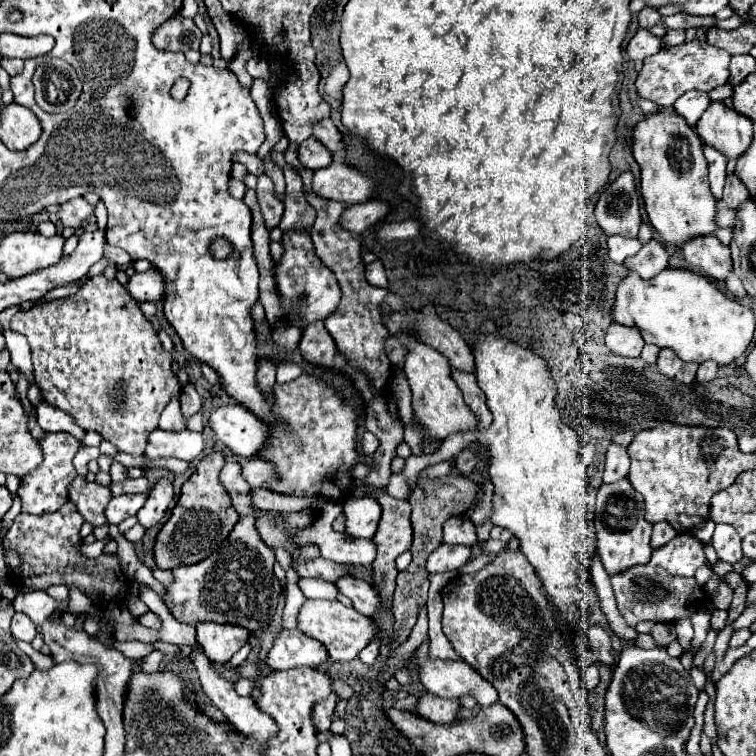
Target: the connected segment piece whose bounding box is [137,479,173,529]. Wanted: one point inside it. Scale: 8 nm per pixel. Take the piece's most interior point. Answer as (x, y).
(161, 494)

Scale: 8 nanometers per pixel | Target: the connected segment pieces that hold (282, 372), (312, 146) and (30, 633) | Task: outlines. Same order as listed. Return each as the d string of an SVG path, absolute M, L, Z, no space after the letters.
M283 363L277 367L277 383L283 385L283 383L289 383L293 379L297 379L301 375L301 367L299 365L293 365L293 363Z
M309 137L307 141L303 141L299 145L299 159L303 161L303 165L307 165L309 169L319 169L319 167L327 167L333 161L333 155L329 153L329 149L323 147L323 143L315 137Z
M15 613L13 623L11 623L11 633L21 641L33 641L35 625L25 613Z

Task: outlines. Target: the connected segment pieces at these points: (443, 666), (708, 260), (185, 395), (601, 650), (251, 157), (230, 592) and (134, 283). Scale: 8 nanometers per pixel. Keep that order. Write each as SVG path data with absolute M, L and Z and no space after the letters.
M429 641L421 643L415 651L415 659L419 665L419 679L425 685L427 693L443 697L443 699L459 699L463 695L471 695L477 705L487 707L497 701L495 687L479 677L471 665L465 661L429 661Z
M715 235L699 237L699 241L687 241L683 245L685 261L693 267L699 267L705 275L715 281L725 281L727 275L733 271L731 249L723 245Z
M187 383L187 385L182 388L180 405L185 417L191 417L193 413L199 411L199 407L201 407L201 395L195 391L195 387L193 387L191 383Z
M589 625L587 635L589 635L589 647L591 647L589 651L591 651L591 655L597 661L605 663L605 665L615 663L615 651L613 651L609 633L601 625Z
M245 151L235 153L233 161L235 161L235 163L243 163L243 165L249 169L249 173L253 173L253 175L257 175L257 177L265 173L265 169L263 169L263 161L261 161L259 155L255 155L255 153L245 153Z
M241 517L229 539L215 553L195 565L173 569L175 583L167 587L165 605L175 619L189 625L195 625L195 621L233 623L249 631L267 627L267 621L277 609L281 585L273 573L275 553L259 537L253 523L253 517Z
M151 267L145 273L135 273L127 283L127 291L137 301L161 303L165 299L165 285L167 283L165 283L165 277L161 275L161 271Z

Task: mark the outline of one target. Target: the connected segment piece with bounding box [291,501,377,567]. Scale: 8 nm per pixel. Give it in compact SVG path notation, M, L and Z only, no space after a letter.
M327 501L325 511L315 521L315 525L309 525L307 529L293 533L293 541L297 547L305 543L315 543L321 549L321 557L343 563L343 565L363 565L369 567L375 559L377 547L371 539L355 539L347 533L337 533L331 529L333 519L339 515L339 505Z

